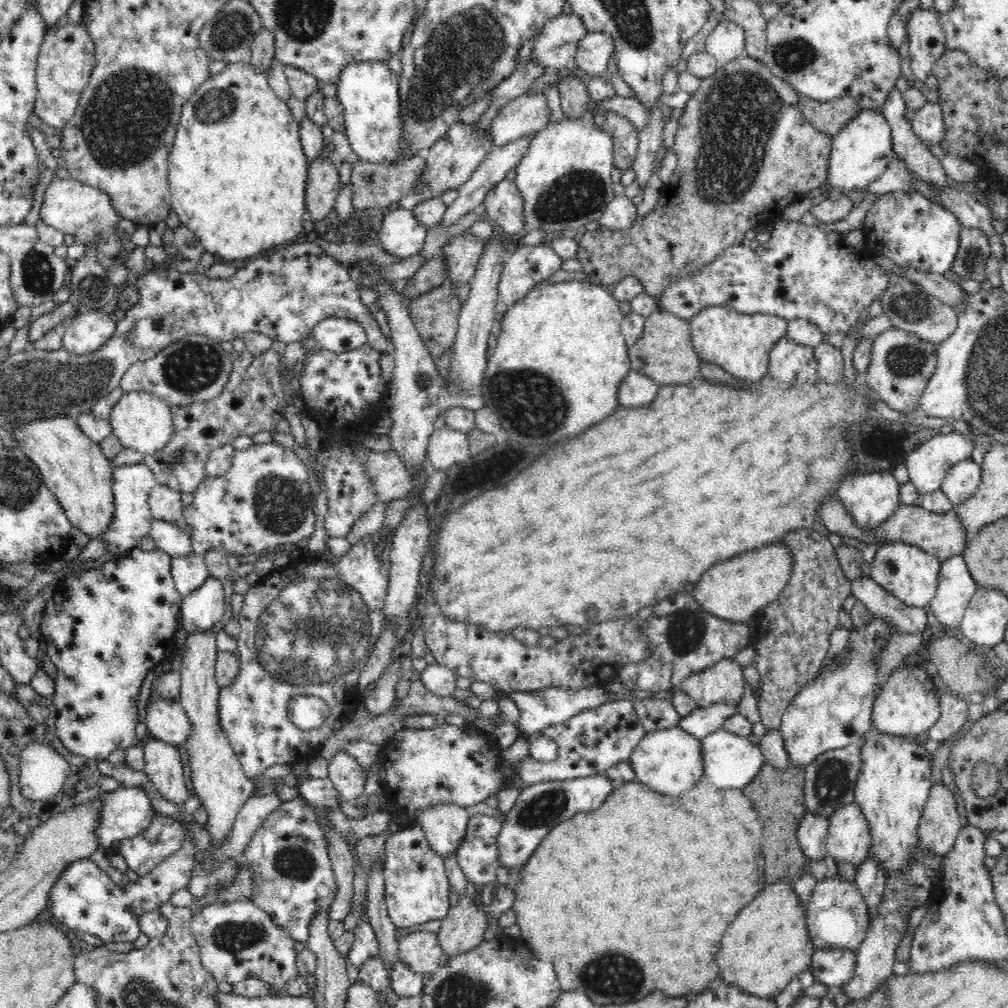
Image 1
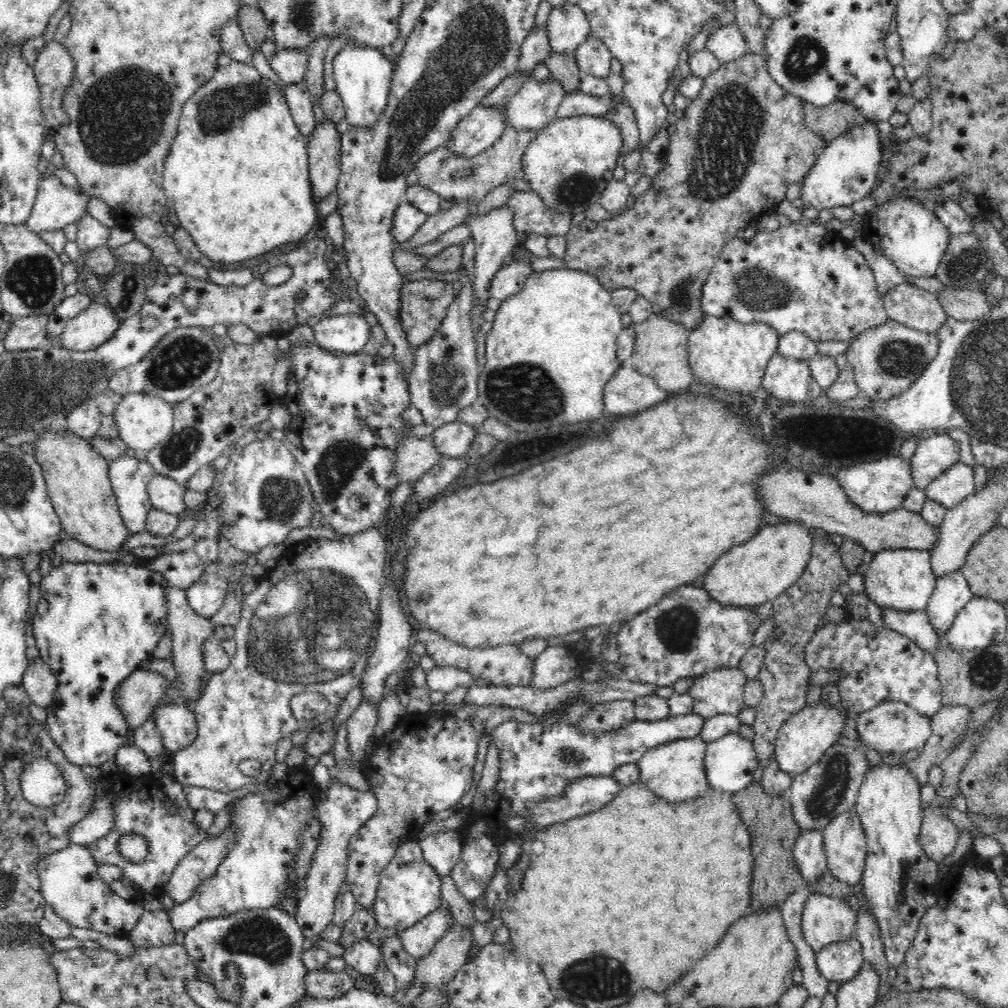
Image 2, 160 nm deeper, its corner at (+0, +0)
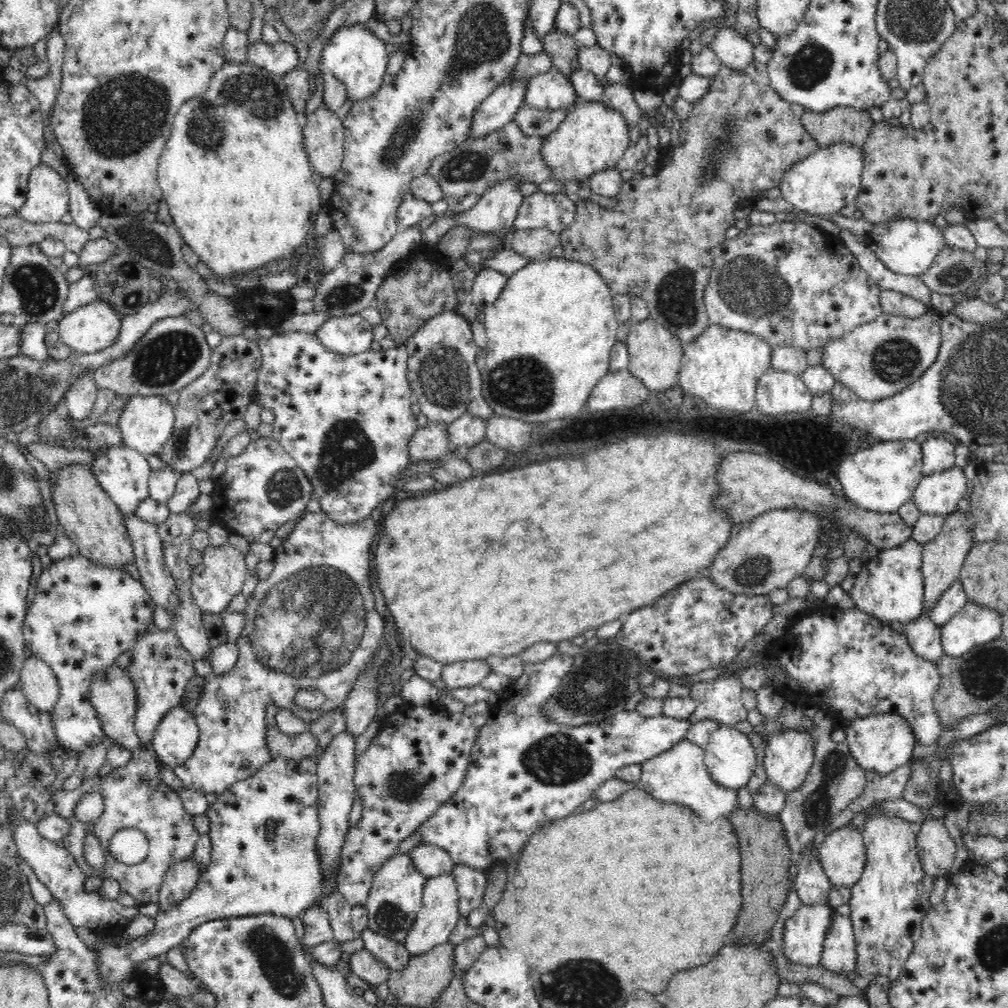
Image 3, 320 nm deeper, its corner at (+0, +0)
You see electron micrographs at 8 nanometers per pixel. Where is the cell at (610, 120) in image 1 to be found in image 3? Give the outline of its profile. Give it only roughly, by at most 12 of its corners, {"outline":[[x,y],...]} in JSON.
{"outline":[[631,84],[604,85],[600,102],[622,113],[628,129],[642,112]]}

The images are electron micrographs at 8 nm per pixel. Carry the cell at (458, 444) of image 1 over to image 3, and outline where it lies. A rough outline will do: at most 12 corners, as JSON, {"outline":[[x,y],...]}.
{"outline":[[462,414],[448,426],[451,450],[466,454],[485,439],[486,421]]}

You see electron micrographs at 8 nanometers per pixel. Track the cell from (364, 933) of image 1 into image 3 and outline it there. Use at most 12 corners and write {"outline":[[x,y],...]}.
{"outline":[[371,952],[347,956],[351,973],[380,985],[391,970]]}

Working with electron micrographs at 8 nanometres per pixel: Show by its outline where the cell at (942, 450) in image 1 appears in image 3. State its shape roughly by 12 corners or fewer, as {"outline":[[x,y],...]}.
{"outline":[[930,434],[922,445],[922,473],[954,465],[956,442]]}

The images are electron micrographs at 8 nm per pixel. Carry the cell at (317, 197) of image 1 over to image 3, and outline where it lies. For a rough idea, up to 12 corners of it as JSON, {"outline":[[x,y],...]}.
{"outline":[[323,103],[303,135],[314,176],[343,162],[343,121]]}

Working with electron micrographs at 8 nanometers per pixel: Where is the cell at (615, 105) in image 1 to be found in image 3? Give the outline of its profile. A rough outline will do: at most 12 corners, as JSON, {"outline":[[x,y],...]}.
{"outline":[[523,103],[513,120],[526,136],[546,137],[570,110]]}

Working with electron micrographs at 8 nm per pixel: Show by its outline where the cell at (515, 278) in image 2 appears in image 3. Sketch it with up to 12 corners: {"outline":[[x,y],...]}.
{"outline":[[477,268],[469,297],[478,311],[496,302],[508,277]]}

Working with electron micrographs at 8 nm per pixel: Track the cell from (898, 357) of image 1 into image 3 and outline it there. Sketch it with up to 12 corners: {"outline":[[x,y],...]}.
{"outline":[[882,313],[823,346],[821,365],[862,400],[934,364],[942,317]]}

